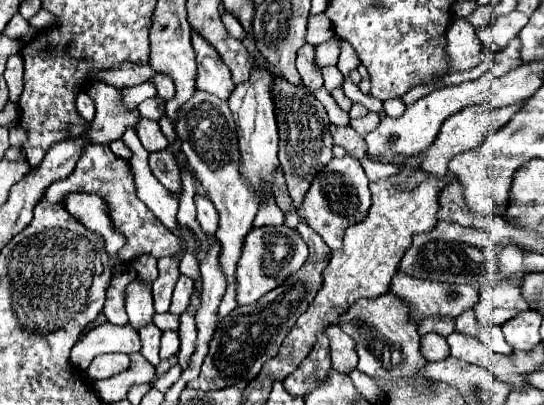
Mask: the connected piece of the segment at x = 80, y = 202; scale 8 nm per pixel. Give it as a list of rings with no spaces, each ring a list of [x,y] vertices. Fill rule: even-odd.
[[[72,193],[64,197],[64,209],[78,219],[84,227],[98,231],[106,239],[106,251],[110,257],[116,257],[120,247],[124,245],[124,237],[112,227],[112,221],[108,219],[104,199],[98,195],[84,195],[84,193]]]

